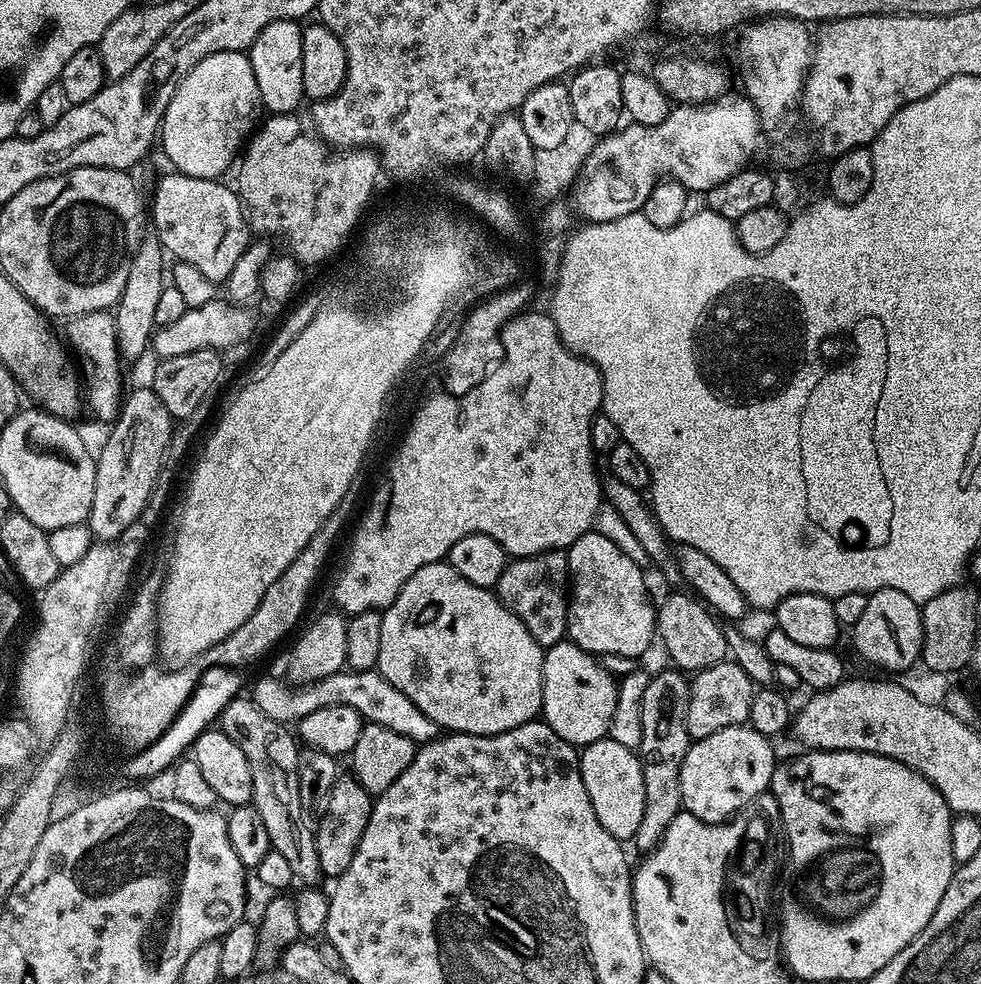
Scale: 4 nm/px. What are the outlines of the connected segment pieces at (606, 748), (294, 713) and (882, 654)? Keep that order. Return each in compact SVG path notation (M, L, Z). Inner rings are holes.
M605 738L593 744L583 745L580 752L580 769L582 770L582 782L586 786L586 794L590 794L590 806L594 806L594 814L598 814L598 822L606 826L606 830L615 840L635 841L638 826L642 823L642 809L646 806L646 786L642 782L639 755L633 749Z
M341 670L321 680L311 681L307 686L293 686L287 679L285 680L279 680L276 676L264 676L250 692L251 699L256 701L259 709L275 721L292 724L299 722L306 714L325 709L326 706L350 706L351 709L358 710L367 723L386 726L387 729L410 738L417 745L427 744L440 734L437 724L426 717L410 698L406 698L406 694L398 690L398 686L390 686L390 682L386 682L386 678L379 670L370 672Z
M879 588L871 593L866 602L866 611L856 624L851 625L852 644L856 652L868 664L876 668L885 668L888 672L904 672L920 660L920 651L924 641L921 605L915 604L902 590Z

